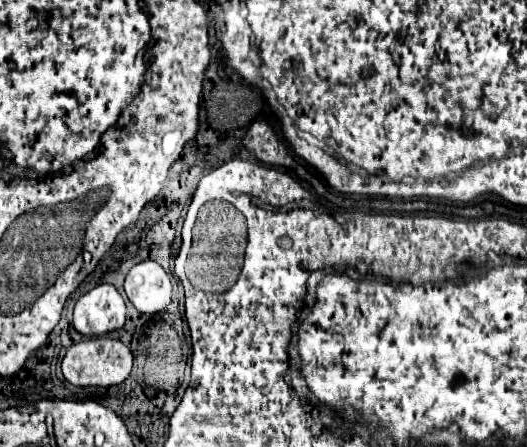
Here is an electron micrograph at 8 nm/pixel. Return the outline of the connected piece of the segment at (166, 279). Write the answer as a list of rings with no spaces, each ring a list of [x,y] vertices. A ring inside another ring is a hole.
[[[153,260],[139,262],[125,278],[125,292],[139,312],[161,312],[171,302],[171,276]]]

